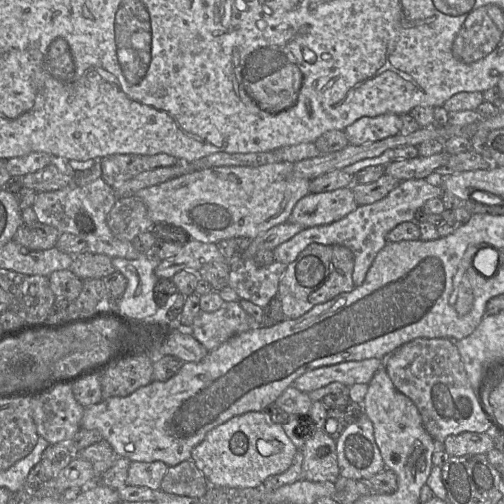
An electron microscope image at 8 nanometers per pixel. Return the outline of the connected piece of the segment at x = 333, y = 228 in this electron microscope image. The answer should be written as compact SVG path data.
M425 179L405 180L380 201L358 206L357 209L336 222L302 229L273 250L274 259L287 265L312 243L344 246L354 255L352 279L355 287L360 286L376 255L387 243L387 234L400 223L413 221L418 209L422 208L428 200L435 197L441 198L443 194L442 185L433 186Z

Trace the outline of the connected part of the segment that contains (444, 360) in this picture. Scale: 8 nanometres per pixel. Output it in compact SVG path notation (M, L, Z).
M417 338L381 360L394 387L415 404L425 430L439 446L450 435L462 432L482 433L490 428L490 423L476 401L453 340Z

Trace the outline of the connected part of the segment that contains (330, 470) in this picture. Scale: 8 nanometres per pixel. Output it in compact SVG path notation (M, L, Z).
M323 429L313 431L303 447L302 479L312 482L332 482L339 477L336 440Z

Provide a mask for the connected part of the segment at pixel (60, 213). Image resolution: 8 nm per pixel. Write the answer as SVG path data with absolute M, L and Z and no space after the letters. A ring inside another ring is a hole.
M92 168L77 174L79 175L74 185L56 191L38 193L32 207L38 221L56 228L60 233L70 233L80 237L87 243L88 252L103 254L112 259L145 257L145 254L133 247L131 241L122 241L114 237L107 225L107 215L117 200L114 189L104 182L99 171L92 171Z

